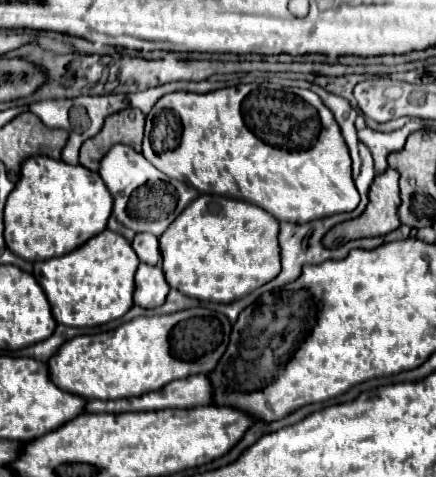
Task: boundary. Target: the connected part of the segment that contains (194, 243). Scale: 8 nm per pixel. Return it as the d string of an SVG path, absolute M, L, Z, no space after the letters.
M200 194L160 236L160 252L170 288L200 300L232 302L278 276L278 220L250 202Z

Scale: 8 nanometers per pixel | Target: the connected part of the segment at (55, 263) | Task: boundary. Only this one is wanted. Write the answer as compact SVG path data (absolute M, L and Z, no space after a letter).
M104 230L70 254L34 262L34 278L46 292L58 324L86 328L118 320L132 308L134 272L138 264L140 260L130 242L116 232Z

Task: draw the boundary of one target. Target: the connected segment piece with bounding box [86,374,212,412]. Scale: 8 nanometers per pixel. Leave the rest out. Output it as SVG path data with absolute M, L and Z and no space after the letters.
M208 374L174 380L156 392L146 392L136 398L122 400L90 400L86 412L132 412L132 410L162 410L162 408L194 408L212 404Z

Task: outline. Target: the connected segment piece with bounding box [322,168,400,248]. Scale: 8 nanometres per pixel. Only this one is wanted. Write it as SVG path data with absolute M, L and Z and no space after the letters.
M388 168L386 172L378 174L370 186L370 202L366 206L366 210L354 218L354 220L348 220L348 222L342 222L338 226L334 226L322 240L322 244L326 248L338 248L340 244L344 242L350 242L350 240L356 240L356 238L370 238L370 236L386 236L388 232L396 230L400 226L400 220L398 220L398 204L400 204L400 190L398 190L398 172Z

